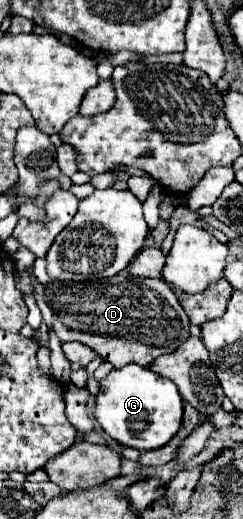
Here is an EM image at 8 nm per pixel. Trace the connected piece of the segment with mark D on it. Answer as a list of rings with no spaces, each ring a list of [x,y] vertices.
[[[116,274],[110,280],[58,282],[44,286],[44,298],[54,312],[54,332],[62,342],[82,342],[114,368],[130,362],[148,366],[158,356],[174,352],[188,336],[190,320],[178,296],[164,280]]]

